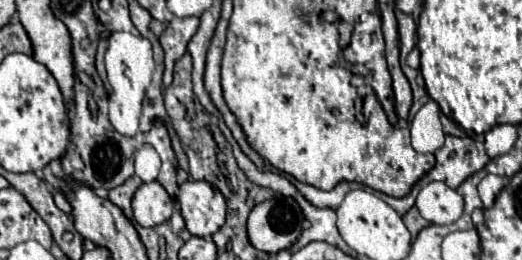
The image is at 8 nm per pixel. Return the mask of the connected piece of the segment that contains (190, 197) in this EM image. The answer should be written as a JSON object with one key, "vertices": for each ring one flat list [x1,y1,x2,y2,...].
{"vertices":[[186,181,180,185,176,199,180,201,180,213,186,221,186,229,194,237,210,237,214,235,226,221,226,201,218,189,214,189,206,181]]}

